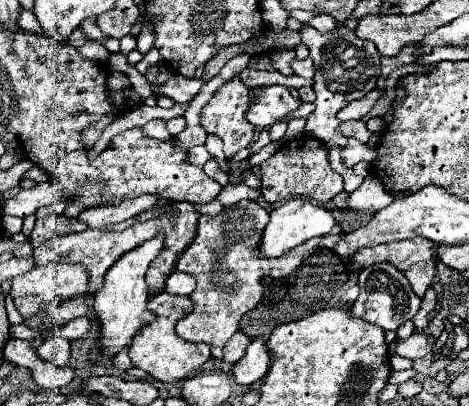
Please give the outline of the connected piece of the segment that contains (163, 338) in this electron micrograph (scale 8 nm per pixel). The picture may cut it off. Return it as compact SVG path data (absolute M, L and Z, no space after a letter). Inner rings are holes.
M157 294L149 300L149 310L157 314L157 320L143 328L141 334L133 338L133 344L129 348L129 358L133 360L133 366L145 370L153 378L161 382L179 382L189 378L195 370L199 370L209 358L211 358L211 346L209 344L189 344L181 340L175 334L177 320L193 312L193 302L189 296L175 296L175 294Z

